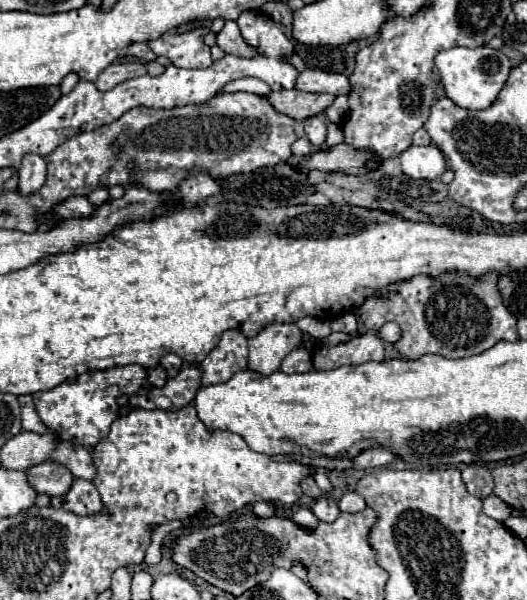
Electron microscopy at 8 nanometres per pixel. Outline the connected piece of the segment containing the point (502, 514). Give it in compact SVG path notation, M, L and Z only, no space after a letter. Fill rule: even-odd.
M493 494L483 500L483 510L485 510L487 516L491 516L491 518L495 518L499 522L503 522L503 520L507 520L511 516L511 508L501 498L497 498Z

